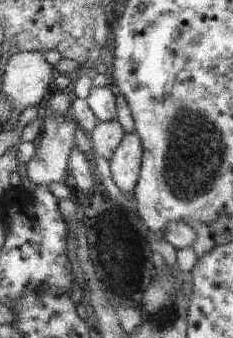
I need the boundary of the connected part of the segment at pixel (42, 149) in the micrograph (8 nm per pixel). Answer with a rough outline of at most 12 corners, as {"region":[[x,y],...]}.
{"region":[[45,106],[32,183],[65,183],[74,123]]}

